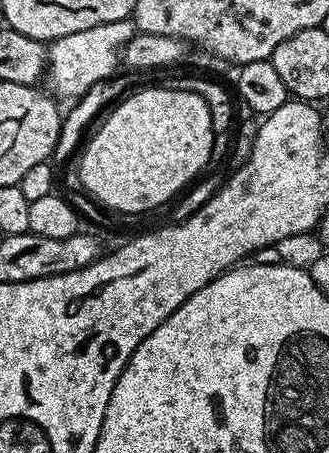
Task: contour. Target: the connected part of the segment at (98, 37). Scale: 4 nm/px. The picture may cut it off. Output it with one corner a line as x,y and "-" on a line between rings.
131,20
115,21
98,27
86,27
86,31
78,31
74,35
66,35
51,42
46,49
46,82
48,81
49,85
47,88
57,98
80,98
90,87
94,87
99,81
107,81
117,72
122,61
124,43
129,41
133,34
134,25

